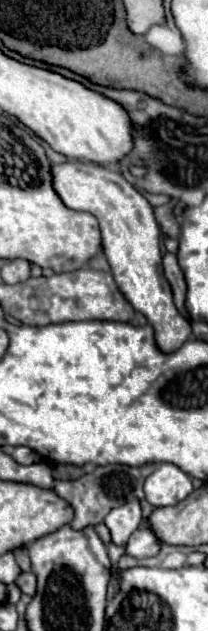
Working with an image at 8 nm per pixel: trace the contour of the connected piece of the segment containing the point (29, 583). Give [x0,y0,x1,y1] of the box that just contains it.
[16,571,36,595]

